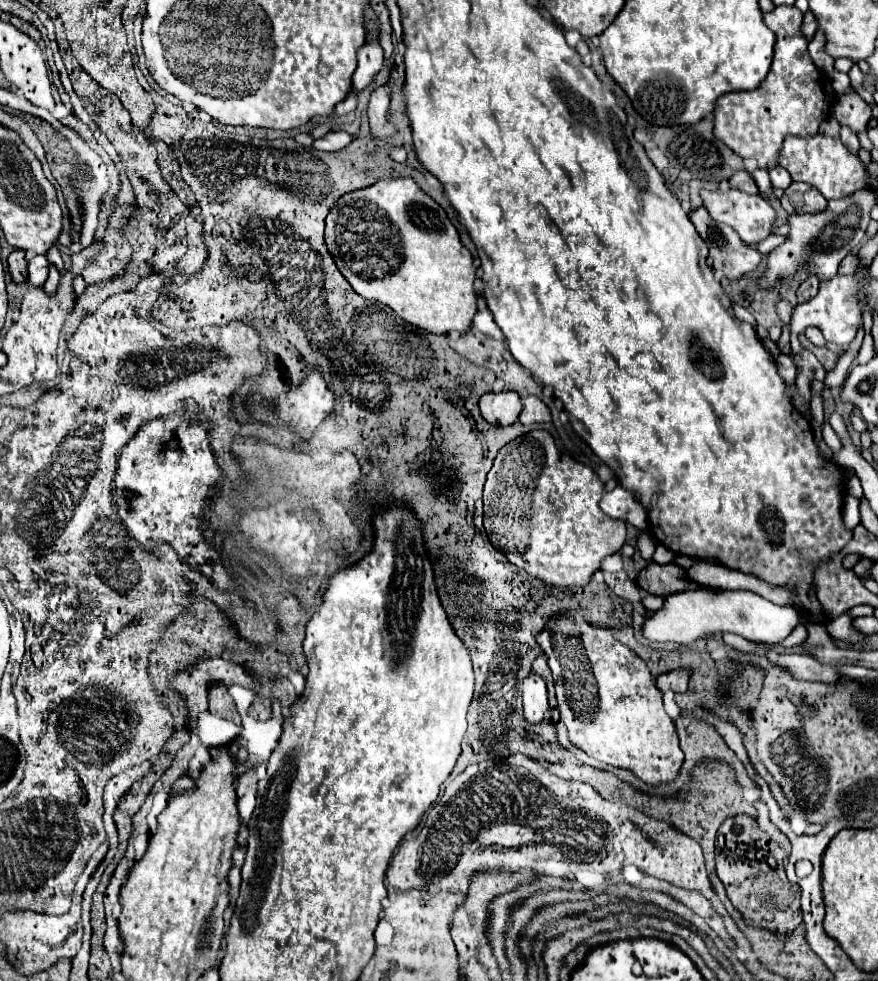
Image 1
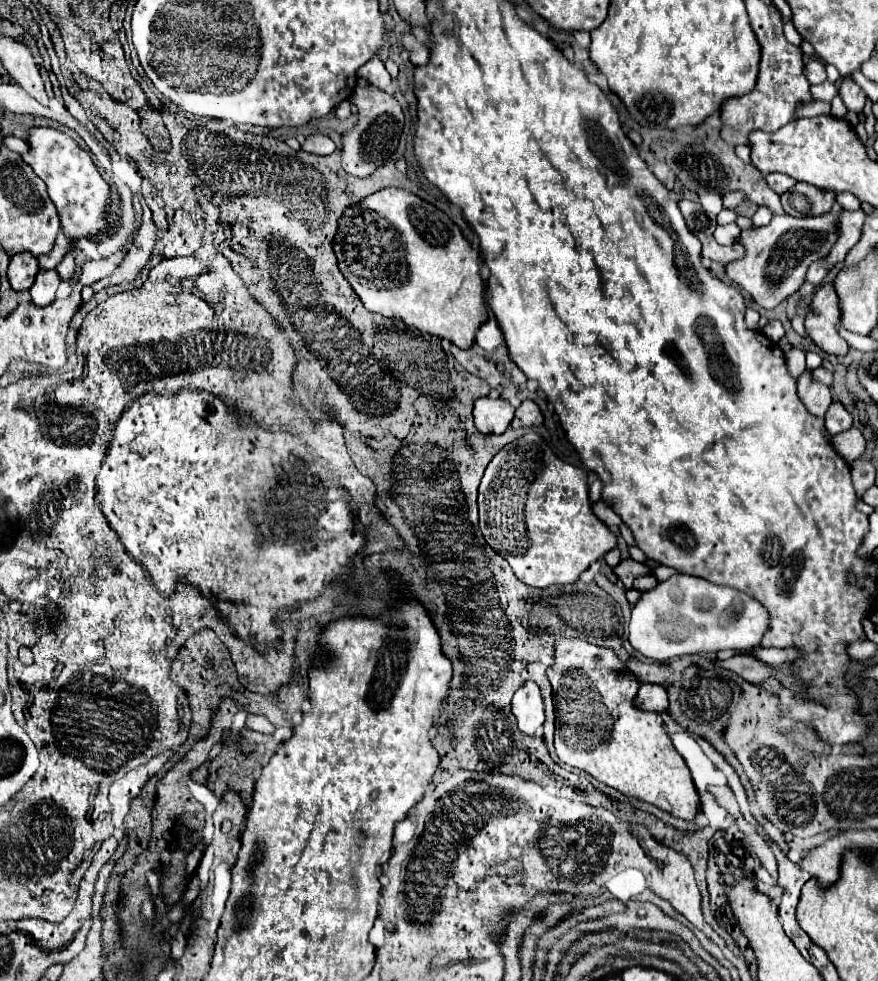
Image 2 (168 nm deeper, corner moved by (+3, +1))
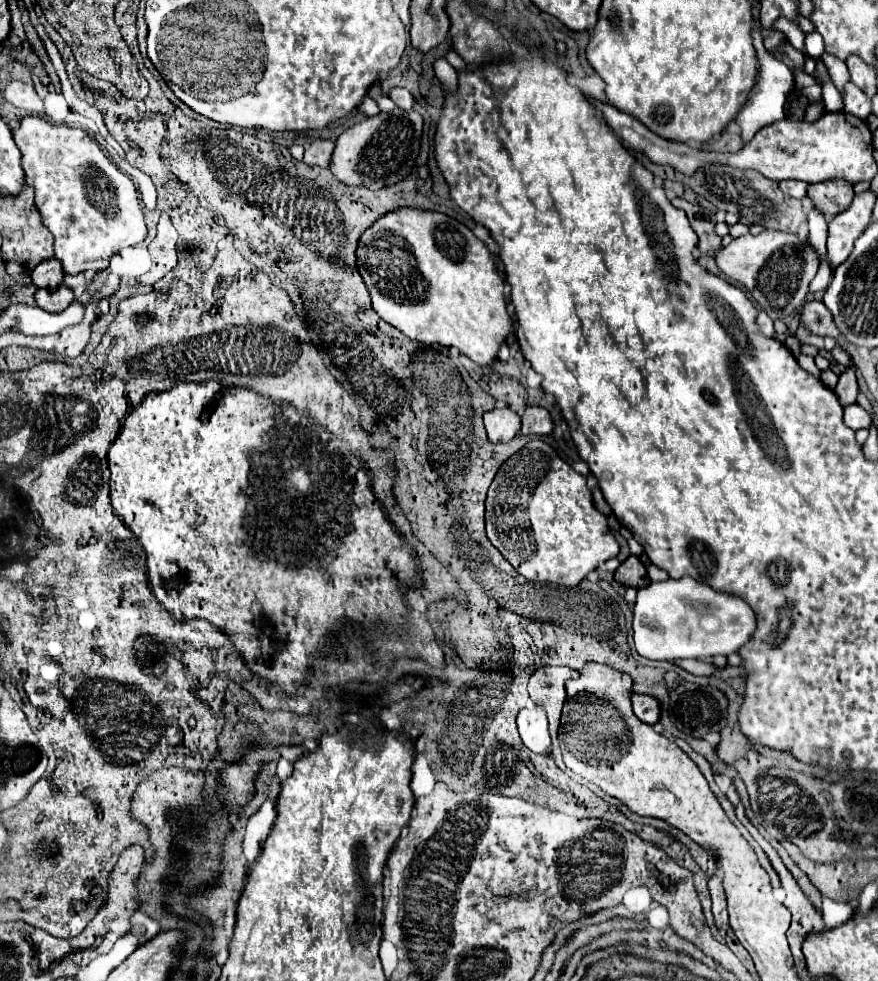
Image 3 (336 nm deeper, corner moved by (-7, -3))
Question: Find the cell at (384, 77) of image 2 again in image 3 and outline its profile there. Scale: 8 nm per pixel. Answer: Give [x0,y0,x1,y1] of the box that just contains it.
[388,87,414,111]

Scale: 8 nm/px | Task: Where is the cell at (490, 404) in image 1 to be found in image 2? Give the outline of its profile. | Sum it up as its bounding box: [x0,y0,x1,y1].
[474,397,514,435]

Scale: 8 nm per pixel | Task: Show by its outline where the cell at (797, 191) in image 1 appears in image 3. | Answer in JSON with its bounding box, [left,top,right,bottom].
[808,179,854,215]

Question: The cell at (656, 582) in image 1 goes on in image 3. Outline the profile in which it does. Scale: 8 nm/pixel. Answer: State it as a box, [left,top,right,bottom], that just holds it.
[614,555,650,587]

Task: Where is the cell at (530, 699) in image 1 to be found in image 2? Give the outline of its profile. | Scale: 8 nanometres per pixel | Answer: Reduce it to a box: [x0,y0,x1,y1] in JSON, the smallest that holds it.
[510,683,544,735]

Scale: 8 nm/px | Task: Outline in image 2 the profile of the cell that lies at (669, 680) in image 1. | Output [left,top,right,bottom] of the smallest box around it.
[634,683,668,713]

